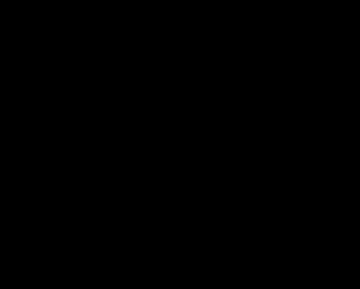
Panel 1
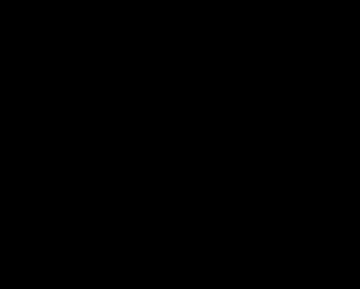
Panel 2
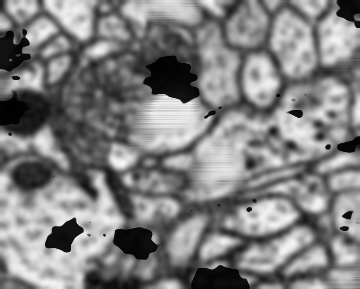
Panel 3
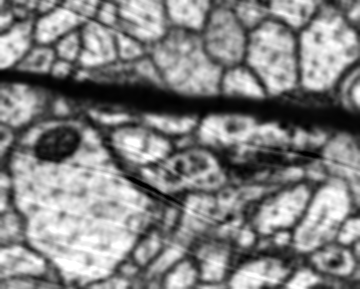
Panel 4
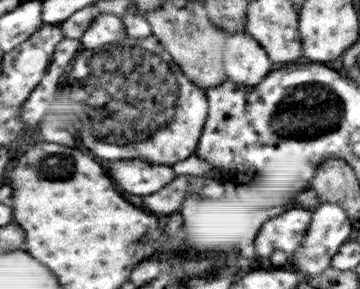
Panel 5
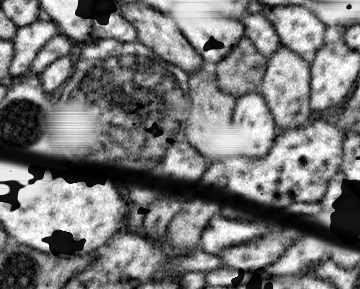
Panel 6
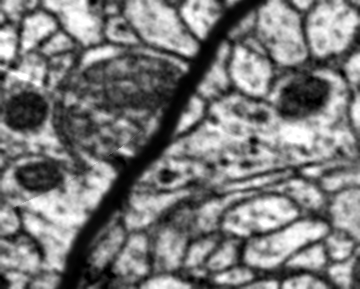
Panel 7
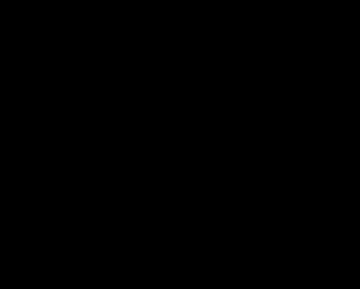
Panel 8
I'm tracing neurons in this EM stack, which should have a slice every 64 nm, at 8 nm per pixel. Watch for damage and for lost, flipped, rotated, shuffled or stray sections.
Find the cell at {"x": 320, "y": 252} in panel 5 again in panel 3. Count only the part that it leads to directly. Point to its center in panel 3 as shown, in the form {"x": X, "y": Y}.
{"x": 268, "y": 255}

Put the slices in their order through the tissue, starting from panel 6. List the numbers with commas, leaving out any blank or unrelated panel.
6, 3, 7, 4, 5

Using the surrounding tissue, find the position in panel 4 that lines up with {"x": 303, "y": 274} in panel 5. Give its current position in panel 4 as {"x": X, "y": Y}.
{"x": 306, "y": 254}

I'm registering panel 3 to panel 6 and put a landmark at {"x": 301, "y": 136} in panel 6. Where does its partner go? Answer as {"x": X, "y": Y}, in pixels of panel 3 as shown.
{"x": 310, "y": 95}

